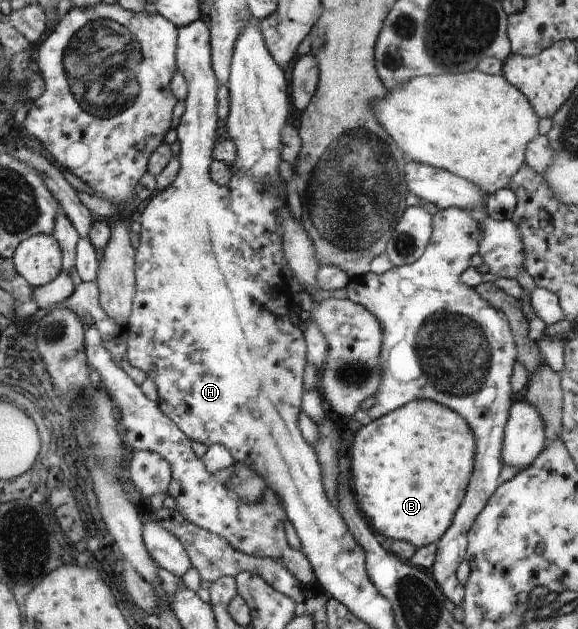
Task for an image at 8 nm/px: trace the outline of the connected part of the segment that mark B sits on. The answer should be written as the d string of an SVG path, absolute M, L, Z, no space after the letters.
M414 400L408 402L405 406L399 407L389 414L384 414L382 419L373 419L367 425L362 426L352 437L354 441L352 448L350 448L348 456L351 460L350 475L354 480L354 495L356 497L357 505L360 511L367 518L368 523L376 533L384 535L384 537L390 537L394 540L404 540L411 543L415 548L429 546L436 543L444 533L450 524L452 523L454 514L458 509L462 499L464 499L466 493L466 485L472 475L474 467L475 456L475 439L473 436L472 428L466 423L463 417L458 415L458 412L439 404L432 400Z

